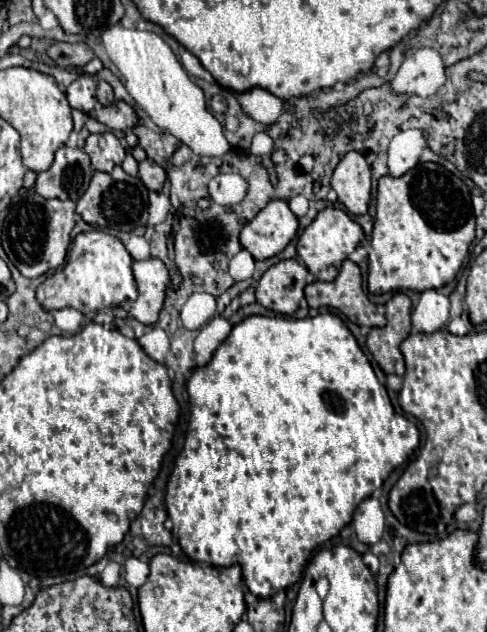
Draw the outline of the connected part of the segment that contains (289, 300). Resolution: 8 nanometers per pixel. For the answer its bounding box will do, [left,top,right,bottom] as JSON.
[256,259,308,315]

